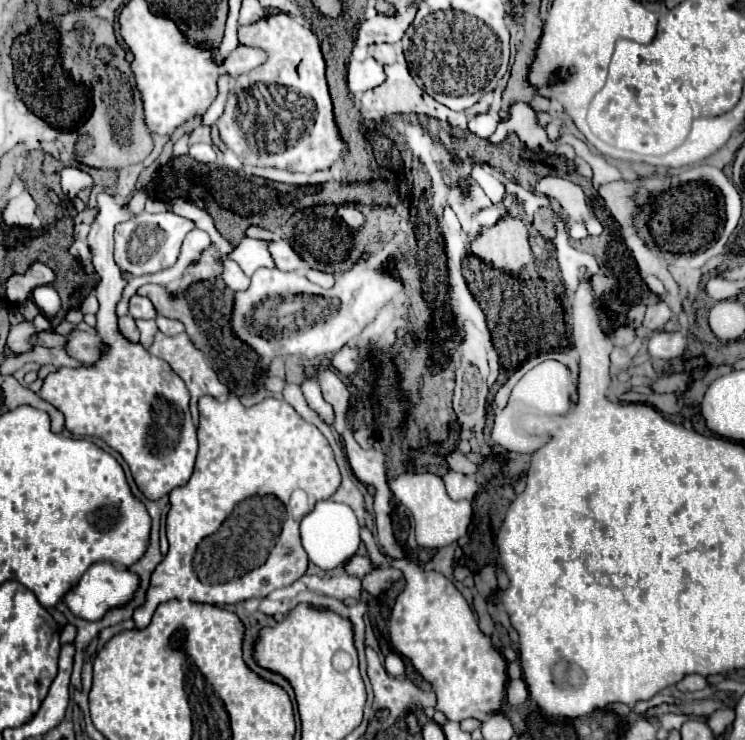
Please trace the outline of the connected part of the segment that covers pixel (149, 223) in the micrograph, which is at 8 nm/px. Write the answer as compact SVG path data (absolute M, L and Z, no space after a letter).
M172 212L164 214L138 214L132 220L120 222L116 226L114 238L116 238L116 248L114 248L114 260L116 264L134 276L144 276L144 274L154 274L164 268L170 268L176 264L180 246L184 236L194 228L194 222L188 218L180 218Z

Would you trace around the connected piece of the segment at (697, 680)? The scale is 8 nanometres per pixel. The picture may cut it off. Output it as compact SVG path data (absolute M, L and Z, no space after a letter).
M688 674L688 676L684 676L678 684L676 684L676 688L680 690L680 692L694 692L694 690L702 690L706 686L706 678L704 676L700 676L700 674Z

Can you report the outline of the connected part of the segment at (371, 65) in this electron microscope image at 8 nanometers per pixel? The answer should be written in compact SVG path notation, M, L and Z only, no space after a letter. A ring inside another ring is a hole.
M354 50L354 56L350 58L350 78L348 86L354 98L358 98L362 92L382 84L386 80L384 68L380 62L376 62L368 52L364 50ZM360 88L364 88L360 92Z

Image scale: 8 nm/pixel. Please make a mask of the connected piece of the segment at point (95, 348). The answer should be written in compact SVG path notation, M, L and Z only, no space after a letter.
M74 330L68 336L68 346L66 352L84 362L84 364L94 364L100 360L100 356L106 352L106 344L102 342L102 338L98 338L94 332L82 332L82 330Z

